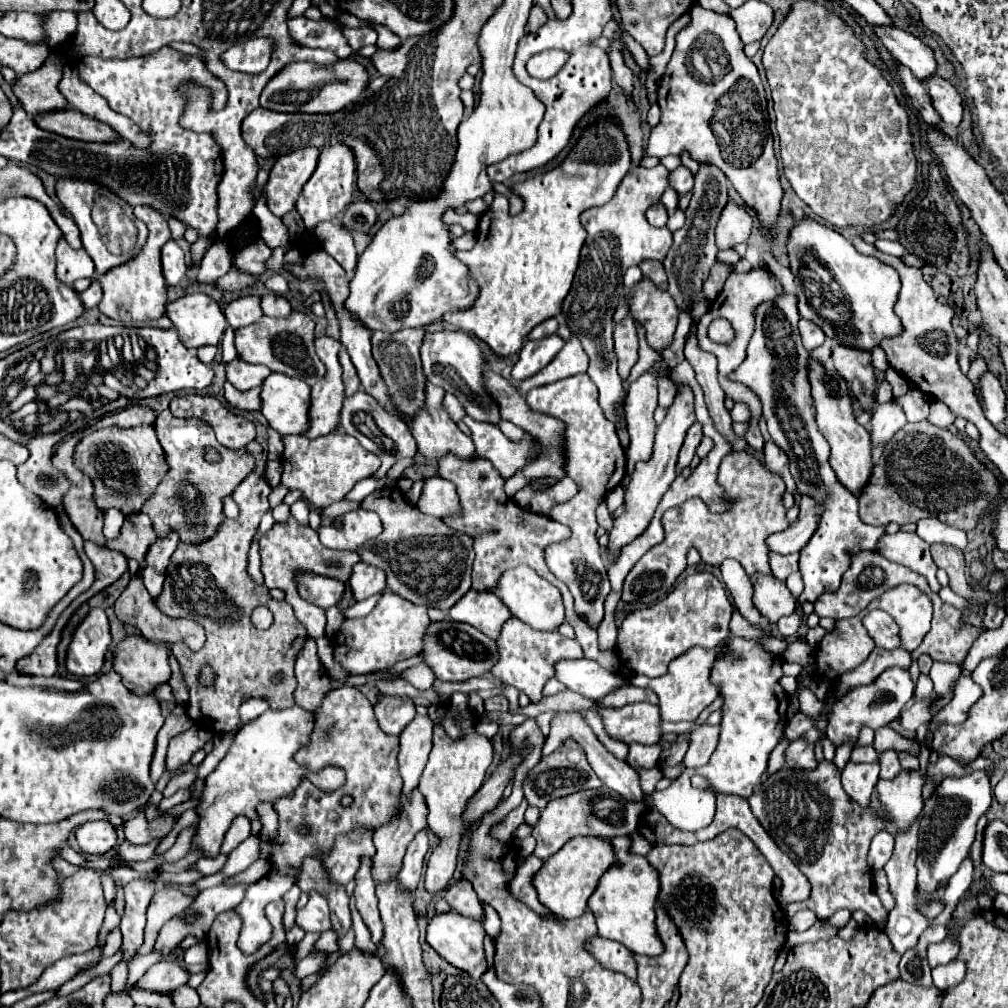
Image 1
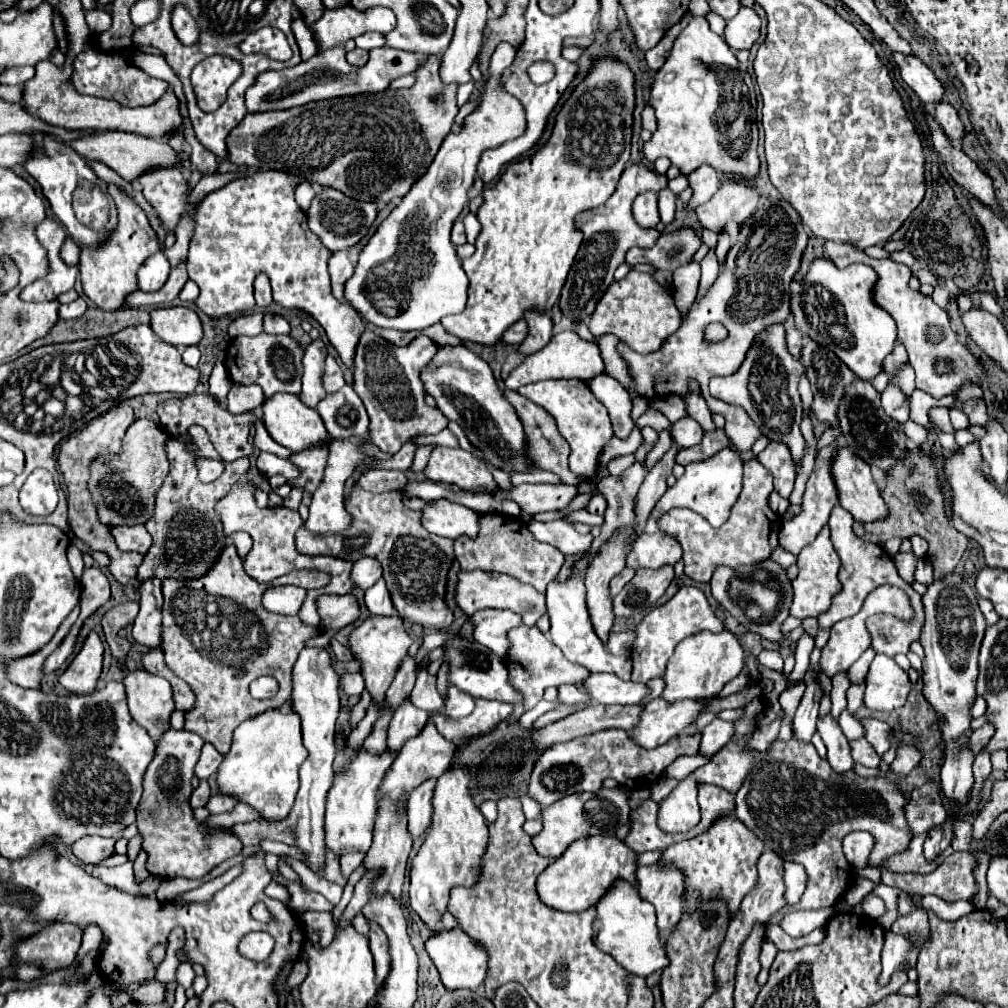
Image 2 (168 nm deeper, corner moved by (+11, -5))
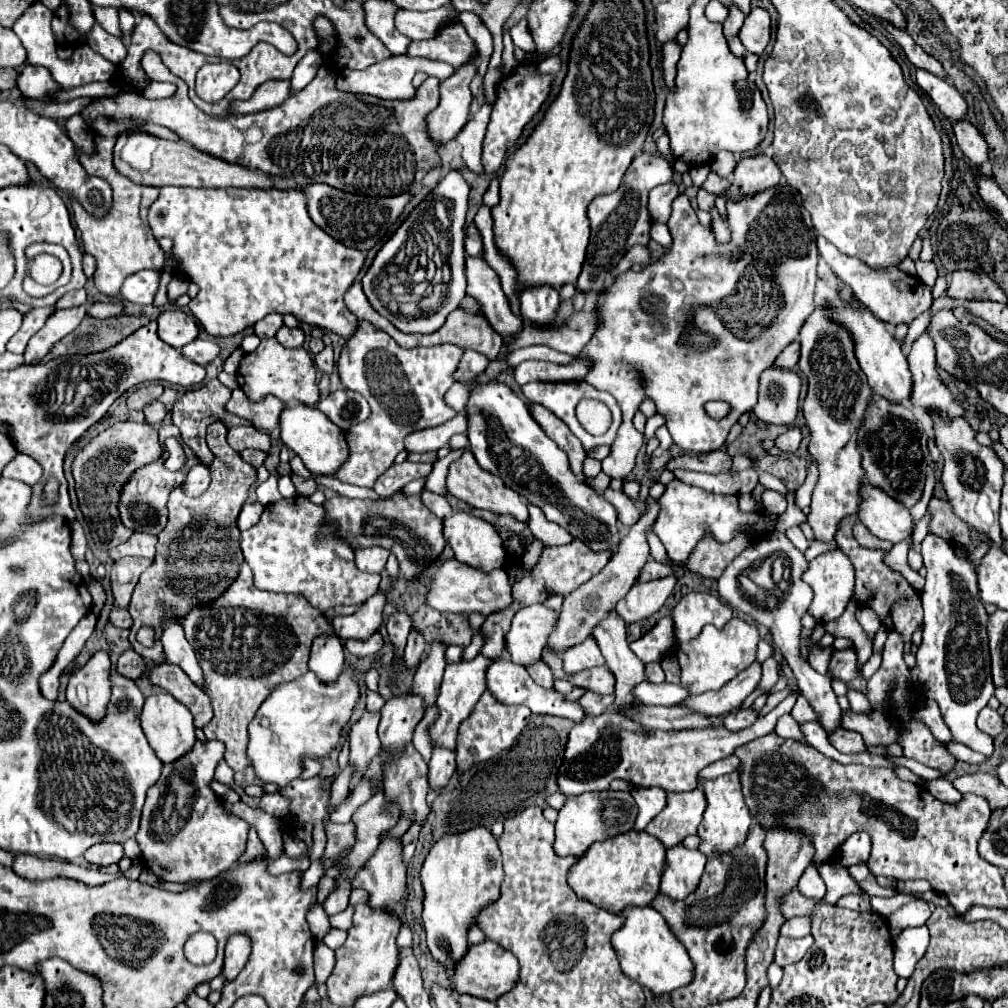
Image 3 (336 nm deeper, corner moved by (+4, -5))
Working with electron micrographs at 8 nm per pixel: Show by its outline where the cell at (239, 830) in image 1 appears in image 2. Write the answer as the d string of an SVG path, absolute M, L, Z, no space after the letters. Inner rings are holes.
M170 728L157 742L155 756L143 778L143 798L137 808L137 828L143 836L143 850L147 852L147 870L159 878L203 878L221 862L237 856L243 848L239 838L215 832L207 834L209 828L201 826L193 818L189 796L193 768L199 760L203 740L187 730Z

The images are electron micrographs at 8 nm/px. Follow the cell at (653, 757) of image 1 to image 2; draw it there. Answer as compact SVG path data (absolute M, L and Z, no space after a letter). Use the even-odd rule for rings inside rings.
M601 730L589 736L573 738L565 744L549 746L539 760L535 762L533 774L529 778L527 796L539 802L541 806L549 806L563 796L579 794L579 792L597 792L605 778L613 778L619 786L629 790L643 788L649 774L653 774L653 782L665 774L665 768L677 756L695 756L699 750L699 736L681 736L671 738L667 744L661 744L653 750L645 750L637 746L625 730Z

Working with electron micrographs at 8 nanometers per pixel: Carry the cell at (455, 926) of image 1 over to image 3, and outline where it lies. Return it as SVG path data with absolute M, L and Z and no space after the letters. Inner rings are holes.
M486 940L482 944L468 948L466 956L462 958L462 962L456 966L456 972L452 974L452 986L460 994L496 1000L496 998L504 996L508 990L512 990L512 986L516 986L518 970L520 970L520 966L512 952L504 950L500 944L496 944L492 940ZM480 992L494 992L494 994L480 994Z

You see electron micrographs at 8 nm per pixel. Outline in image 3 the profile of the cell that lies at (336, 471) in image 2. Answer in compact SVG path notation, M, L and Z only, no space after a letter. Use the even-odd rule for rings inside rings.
M358 322L356 332L346 340L340 352L338 372L342 386L360 392L368 400L370 416L346 432L350 458L336 472L340 482L372 488L376 478L384 474L384 470L394 464L394 458L404 450L406 434L440 426L456 416L456 412L444 402L444 394L454 384L452 374L462 354L464 350L454 344L406 350L384 330L372 326L372 322Z

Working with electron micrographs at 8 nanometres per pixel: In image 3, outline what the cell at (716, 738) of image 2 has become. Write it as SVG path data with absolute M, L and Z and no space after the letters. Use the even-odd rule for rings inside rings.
M746 708L746 710L734 710L734 712L730 712L726 718L724 718L724 726L728 728L728 730L742 730L742 728L748 728L748 726L752 726L754 722L756 722L756 718L760 716L760 712L758 710L754 710L754 708Z

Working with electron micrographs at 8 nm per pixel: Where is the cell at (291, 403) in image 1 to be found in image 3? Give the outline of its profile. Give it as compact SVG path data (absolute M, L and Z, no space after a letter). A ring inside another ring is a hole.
M294 406L294 408L284 408L280 416L280 436L282 442L300 456L304 466L314 474L314 476L334 476L336 470L348 460L348 442L344 438L344 432L328 420L326 414L322 414L318 408L310 406Z

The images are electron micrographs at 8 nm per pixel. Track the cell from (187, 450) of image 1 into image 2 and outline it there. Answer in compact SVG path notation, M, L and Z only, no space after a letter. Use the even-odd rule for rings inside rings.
M191 426L187 430L189 440L179 440L169 436L167 438L167 458L169 458L169 474L157 492L155 498L155 510L153 518L145 522L147 532L153 538L153 544L149 552L143 558L143 564L139 566L139 580L147 578L197 578L209 570L209 566L215 562L223 546L227 544L227 536L223 534L223 526L219 516L215 514L213 506L219 498L223 498L231 486L249 470L249 458L239 458L233 462L225 462L225 470L215 482L201 482L195 474L193 460L195 456L211 456L217 458L215 448L209 442L209 436L201 426ZM189 444L195 446L195 450L189 448Z

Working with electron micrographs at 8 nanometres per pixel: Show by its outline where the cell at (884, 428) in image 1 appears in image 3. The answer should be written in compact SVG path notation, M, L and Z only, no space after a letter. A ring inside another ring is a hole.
M928 330L918 336L910 348L908 364L912 372L912 406L920 406L924 410L940 410L944 418L962 416L966 410L962 402L958 402L950 388L940 380L936 370L936 348Z

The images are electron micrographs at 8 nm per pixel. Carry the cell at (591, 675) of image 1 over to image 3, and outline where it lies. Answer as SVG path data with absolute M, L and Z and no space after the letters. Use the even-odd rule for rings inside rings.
M642 682L634 688L634 694L640 698L642 704L654 704L654 706L676 706L682 704L686 698L690 698L688 690L684 686L672 684L672 682L662 682L662 684L652 684L652 682Z

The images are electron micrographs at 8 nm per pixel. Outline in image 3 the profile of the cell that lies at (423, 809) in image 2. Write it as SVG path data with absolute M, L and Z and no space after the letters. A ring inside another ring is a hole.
M442 746L432 748L432 760L428 764L428 782L434 788L444 788L450 780L450 776L456 772L456 760L454 750L444 750Z

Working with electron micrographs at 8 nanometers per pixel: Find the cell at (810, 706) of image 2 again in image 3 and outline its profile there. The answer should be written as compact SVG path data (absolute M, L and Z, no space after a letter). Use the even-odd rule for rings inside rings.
M854 648L842 650L842 652L834 652L832 660L830 660L830 668L828 668L830 676L836 676L844 682L852 680L858 676L858 654Z

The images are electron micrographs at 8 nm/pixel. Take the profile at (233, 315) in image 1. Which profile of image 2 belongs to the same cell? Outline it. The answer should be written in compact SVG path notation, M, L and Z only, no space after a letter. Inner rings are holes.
M253 310L253 312L249 312L249 314L243 314L243 316L239 316L239 318L235 318L231 324L229 324L229 330L227 330L227 334L231 336L231 338L235 338L235 336L241 336L241 334L245 334L245 336L257 336L259 332L263 332L263 312L261 310Z

